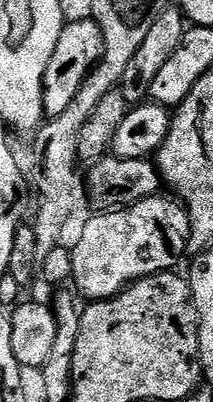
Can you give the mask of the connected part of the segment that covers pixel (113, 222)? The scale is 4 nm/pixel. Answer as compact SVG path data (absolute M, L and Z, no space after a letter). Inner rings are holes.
M162 194L150 195L148 199L137 201L131 207L122 207L119 211L92 214L92 219L84 225L83 232L71 251L73 287L80 296L84 295L84 300L111 299L147 275L159 275L163 271L178 268L178 263L185 259L187 242L191 239L189 213L178 199L163 198Z

